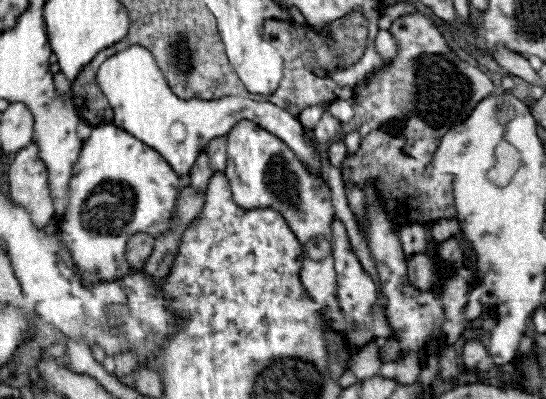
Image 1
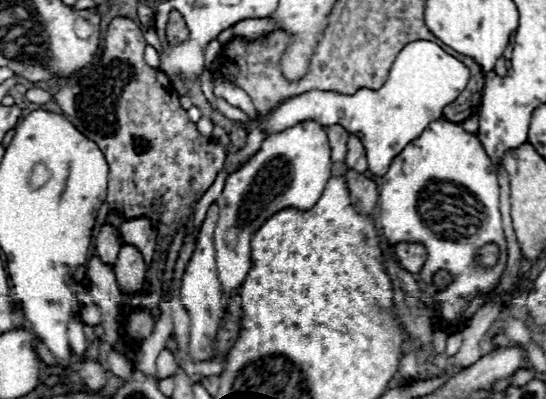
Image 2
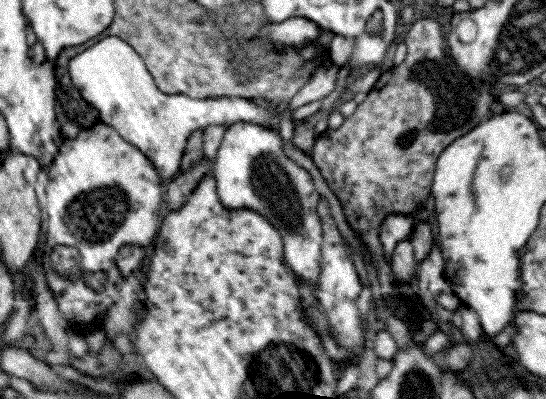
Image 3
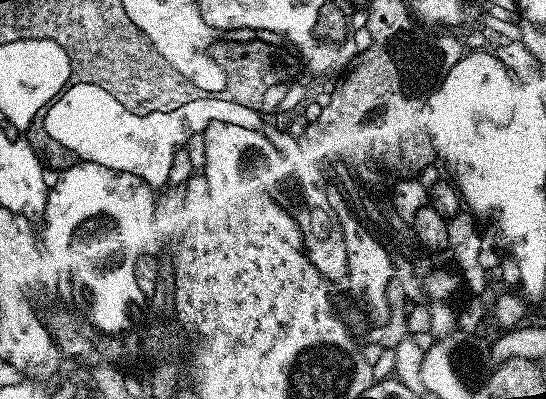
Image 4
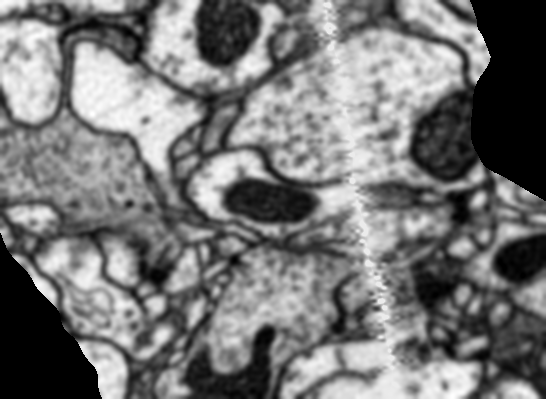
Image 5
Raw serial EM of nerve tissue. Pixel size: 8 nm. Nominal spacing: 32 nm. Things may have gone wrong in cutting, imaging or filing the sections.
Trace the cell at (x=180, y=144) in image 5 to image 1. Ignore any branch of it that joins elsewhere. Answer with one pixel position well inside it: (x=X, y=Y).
(x=201, y=172)

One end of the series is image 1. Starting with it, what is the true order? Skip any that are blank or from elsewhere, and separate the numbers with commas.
1, 4, 2, 3, 5

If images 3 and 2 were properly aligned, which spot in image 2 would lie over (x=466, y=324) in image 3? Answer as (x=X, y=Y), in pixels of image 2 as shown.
(x=83, y=342)

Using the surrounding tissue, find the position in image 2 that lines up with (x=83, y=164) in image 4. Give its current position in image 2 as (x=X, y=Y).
(x=440, y=121)

